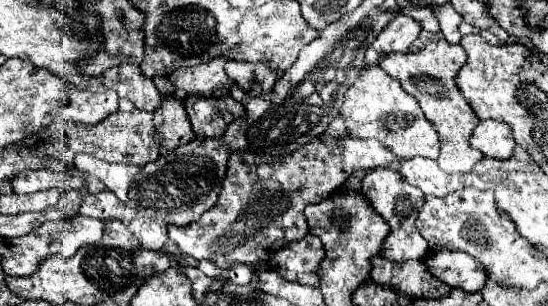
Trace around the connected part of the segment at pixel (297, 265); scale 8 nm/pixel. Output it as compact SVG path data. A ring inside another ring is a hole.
M314 235L288 243L270 257L270 269L276 269L286 281L318 287L318 265L324 259L324 247Z

